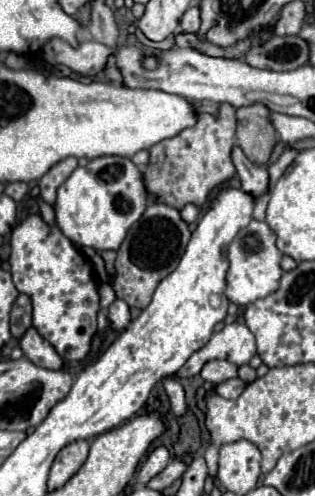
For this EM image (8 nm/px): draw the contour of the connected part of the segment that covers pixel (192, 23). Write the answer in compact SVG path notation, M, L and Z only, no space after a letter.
M192 5L184 11L182 19L180 19L180 29L184 33L200 33L200 5Z

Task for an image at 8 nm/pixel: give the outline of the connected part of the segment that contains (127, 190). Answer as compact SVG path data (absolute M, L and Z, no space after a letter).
M100 157L98 171L90 167L76 167L76 171L58 187L58 199L54 203L56 227L80 247L94 247L98 251L118 249L128 229L142 217L146 209L146 201L148 201L148 193L144 189L142 171L128 157Z

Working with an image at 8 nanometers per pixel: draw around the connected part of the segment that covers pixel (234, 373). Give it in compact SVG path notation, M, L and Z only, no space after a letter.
M208 361L204 365L204 369L200 371L200 375L204 381L218 385L218 383L224 383L228 379L238 377L238 365L234 365L230 361Z

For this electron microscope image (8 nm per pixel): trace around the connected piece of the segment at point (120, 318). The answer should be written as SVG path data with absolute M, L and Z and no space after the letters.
M116 299L108 307L108 319L110 319L110 323L112 323L114 329L124 329L130 323L130 307L126 305L126 301Z

